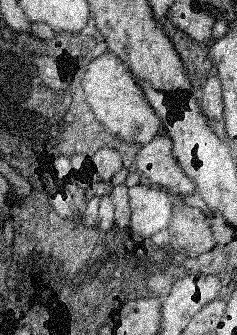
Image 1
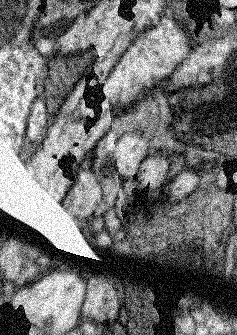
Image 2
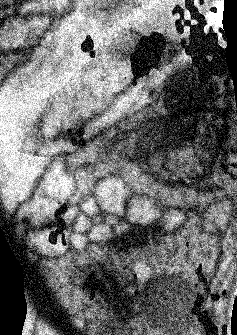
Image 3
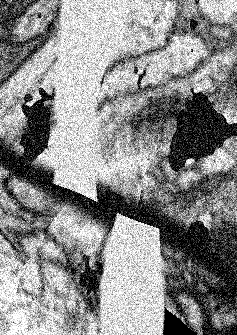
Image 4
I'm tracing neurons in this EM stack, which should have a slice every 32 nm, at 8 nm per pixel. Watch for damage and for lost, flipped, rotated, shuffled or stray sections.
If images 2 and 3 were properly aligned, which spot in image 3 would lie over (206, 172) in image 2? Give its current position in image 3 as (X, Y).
(189, 208)

